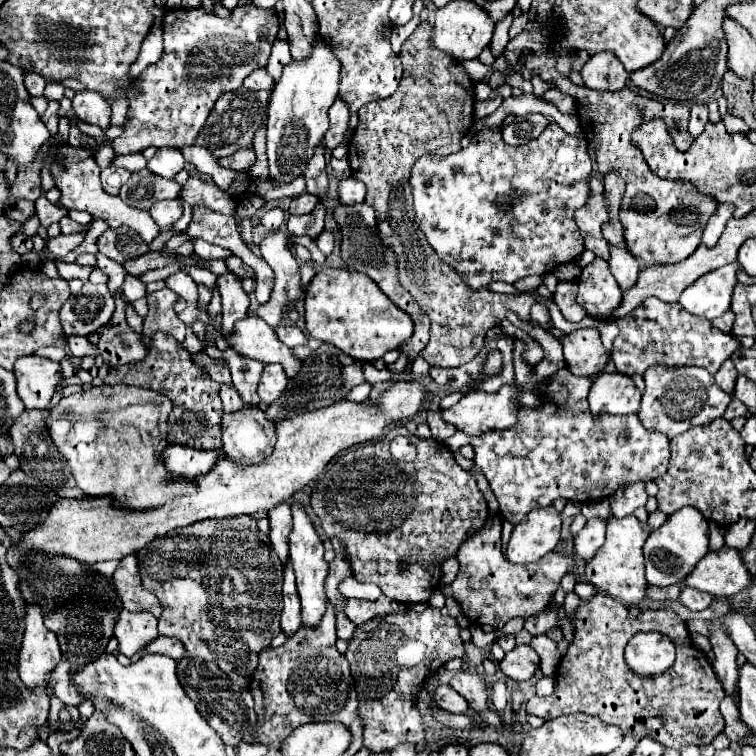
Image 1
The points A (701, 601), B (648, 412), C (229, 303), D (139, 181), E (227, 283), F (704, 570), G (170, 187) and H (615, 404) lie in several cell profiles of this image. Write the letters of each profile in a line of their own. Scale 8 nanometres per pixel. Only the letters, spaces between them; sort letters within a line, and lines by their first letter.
A
B
C E
D G
F
H

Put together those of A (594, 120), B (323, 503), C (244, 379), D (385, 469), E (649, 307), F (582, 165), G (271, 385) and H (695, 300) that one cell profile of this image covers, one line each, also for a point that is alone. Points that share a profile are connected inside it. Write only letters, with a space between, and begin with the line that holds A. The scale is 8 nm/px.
A
B D
C
E
F
G
H

